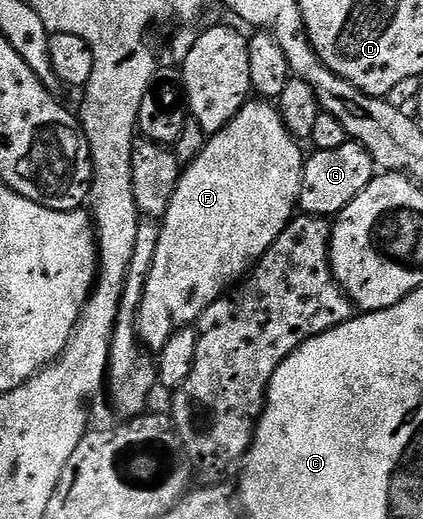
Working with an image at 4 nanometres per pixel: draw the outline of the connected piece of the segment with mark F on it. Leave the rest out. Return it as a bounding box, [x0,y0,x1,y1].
[137,98,307,350]

